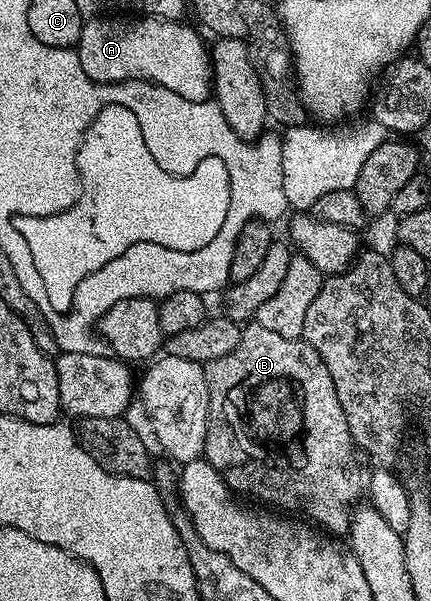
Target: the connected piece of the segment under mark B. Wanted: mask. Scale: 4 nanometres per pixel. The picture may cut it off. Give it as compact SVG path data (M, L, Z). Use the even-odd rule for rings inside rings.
M250 322L243 327L236 350L216 358L205 369L210 417L204 459L219 472L230 491L255 496L266 506L275 504L299 512L327 533L349 533L358 495L364 492L364 472L362 476L354 457L356 445L348 430L348 418L344 418L344 406L336 398L332 374L328 374L328 366L324 366L314 347L303 339L284 338Z

